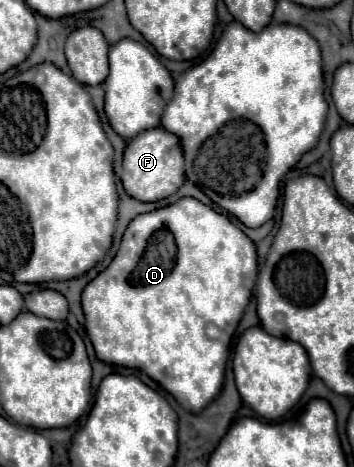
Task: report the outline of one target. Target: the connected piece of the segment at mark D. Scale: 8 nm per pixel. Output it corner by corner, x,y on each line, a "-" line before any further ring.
184,197
174,205
134,217
112,263
82,293
86,333
96,357
110,365
146,373
174,395
186,411
202,411
222,389
228,349
250,301
256,275
258,259
254,243
228,217
194,197

